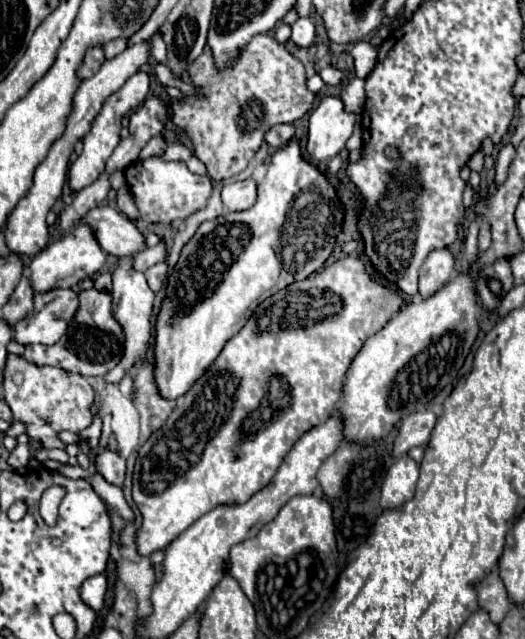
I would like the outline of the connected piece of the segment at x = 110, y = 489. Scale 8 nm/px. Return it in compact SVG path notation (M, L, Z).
M100 474L88 476L88 482L90 482L90 484L94 486L94 490L104 498L106 504L110 504L110 506L114 506L114 508L118 508L118 510L122 512L122 518L124 518L126 522L134 518L130 506L124 502L124 496L122 496L122 488L120 488L120 486L112 486L112 484L106 482Z

